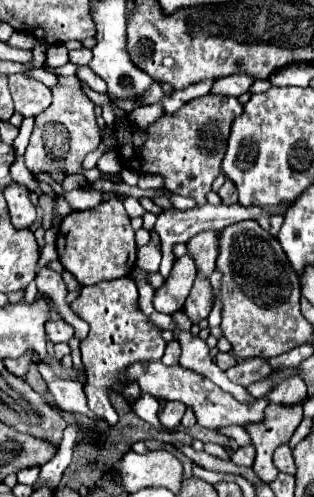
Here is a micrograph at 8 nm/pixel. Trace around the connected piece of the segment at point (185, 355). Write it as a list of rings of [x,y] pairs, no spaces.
[[[182,332],[178,338],[180,346],[182,346],[182,356],[180,356],[180,366],[190,368],[198,374],[204,374],[206,378],[210,378],[216,386],[220,386],[224,392],[230,392],[236,400],[244,402],[244,404],[254,404],[254,396],[250,396],[250,392],[244,386],[238,386],[234,382],[230,382],[226,378],[226,374],[212,362],[210,358],[210,350],[206,346],[204,340],[200,340],[198,336],[192,336],[190,332]]]

